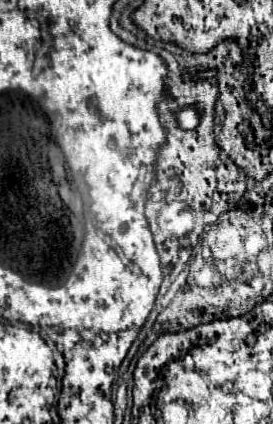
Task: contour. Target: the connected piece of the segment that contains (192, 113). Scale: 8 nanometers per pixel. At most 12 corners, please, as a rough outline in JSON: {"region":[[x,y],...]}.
{"region":[[196,105],[174,113],[180,129],[190,131],[200,125],[202,113]]}

